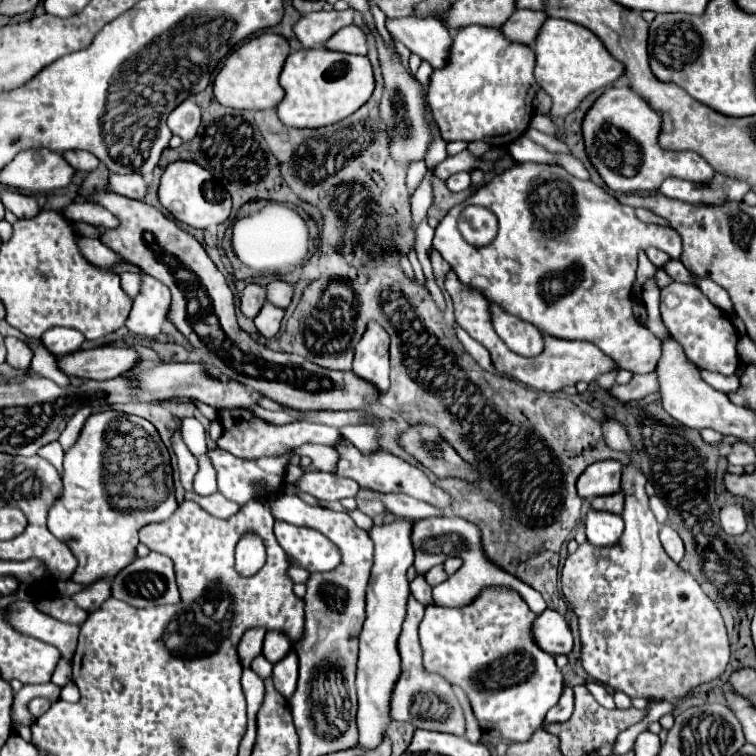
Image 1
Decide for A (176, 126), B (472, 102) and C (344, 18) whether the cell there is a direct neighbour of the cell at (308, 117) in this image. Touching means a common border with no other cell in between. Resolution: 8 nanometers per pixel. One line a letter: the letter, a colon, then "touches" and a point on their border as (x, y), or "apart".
A: apart
B: apart
C: touches (312, 47)

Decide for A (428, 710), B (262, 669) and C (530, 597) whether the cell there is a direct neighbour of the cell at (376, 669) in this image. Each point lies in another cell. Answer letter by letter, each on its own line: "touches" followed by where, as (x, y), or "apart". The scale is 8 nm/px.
A: touches (399, 657)
B: apart
C: touches (411, 542)

